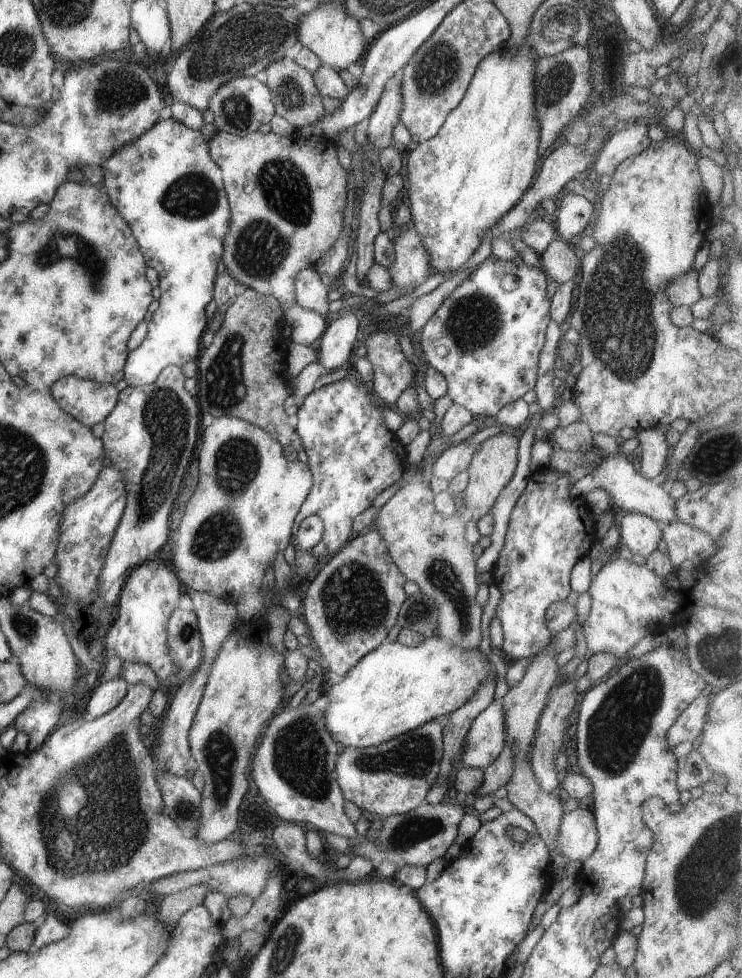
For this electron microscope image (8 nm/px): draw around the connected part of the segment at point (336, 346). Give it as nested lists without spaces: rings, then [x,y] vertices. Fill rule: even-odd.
[[[356,311],[347,316],[331,316],[330,324],[320,338],[318,363],[330,372],[342,368],[351,361],[360,339]]]

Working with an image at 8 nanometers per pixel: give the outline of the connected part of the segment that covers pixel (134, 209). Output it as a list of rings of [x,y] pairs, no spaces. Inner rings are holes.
[[[171,119],[164,122],[157,122],[142,137],[136,138],[132,143],[119,147],[105,162],[102,162],[103,171],[103,190],[108,194],[110,203],[114,209],[124,218],[124,221],[130,226],[131,234],[135,237],[136,243],[144,256],[147,267],[152,267],[158,273],[158,284],[156,296],[160,303],[158,310],[152,314],[152,320],[148,324],[148,333],[144,342],[138,349],[129,352],[125,368],[123,369],[124,377],[127,385],[136,387],[137,385],[150,385],[154,383],[158,376],[168,366],[182,367],[188,362],[198,360],[198,356],[202,354],[202,334],[210,323],[206,317],[206,307],[214,299],[215,279],[217,278],[218,264],[223,256],[223,241],[229,230],[229,221],[231,218],[231,209],[223,184],[223,177],[220,168],[212,161],[209,156],[209,149],[206,140],[200,131],[194,131],[183,126],[180,122]]]

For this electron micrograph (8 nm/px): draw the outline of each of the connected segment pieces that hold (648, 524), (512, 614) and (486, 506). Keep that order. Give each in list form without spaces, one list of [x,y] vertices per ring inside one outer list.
[[[622,513],[617,519],[620,544],[626,544],[633,554],[648,558],[662,540],[661,523],[638,513]]]
[[[552,468],[539,470],[530,475],[522,496],[518,497],[512,510],[505,545],[490,571],[497,579],[495,583],[502,593],[495,612],[495,616],[500,619],[504,635],[503,646],[498,652],[510,662],[533,657],[551,644],[554,634],[547,625],[546,611],[555,602],[566,601],[571,591],[571,572],[574,565],[588,554],[597,540],[596,516],[590,512],[586,503],[582,502],[582,498],[574,498],[570,494],[573,484],[574,480],[569,474],[556,472]]]
[[[504,432],[484,440],[477,446],[477,450],[469,462],[467,469],[469,482],[463,493],[465,499],[463,509],[468,508],[472,512],[472,520],[477,521],[480,517],[489,514],[490,508],[494,506],[494,502],[499,498],[502,490],[512,480],[518,462],[518,449],[519,438]]]

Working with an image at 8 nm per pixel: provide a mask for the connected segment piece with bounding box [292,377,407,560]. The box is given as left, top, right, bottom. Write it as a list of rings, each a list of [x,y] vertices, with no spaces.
[[[352,377],[324,385],[314,390],[303,404],[299,406],[298,413],[293,418],[296,437],[302,439],[304,452],[308,455],[308,467],[312,474],[312,490],[306,496],[304,504],[295,518],[293,532],[296,550],[303,550],[297,545],[295,533],[300,522],[308,516],[319,516],[325,525],[322,540],[309,550],[316,560],[324,560],[338,554],[347,542],[352,539],[352,522],[354,518],[367,508],[372,507],[374,498],[383,490],[394,485],[406,466],[407,448],[397,438],[392,430],[388,429],[381,410],[378,410],[379,401],[372,394],[370,386],[359,383],[360,380]]]

